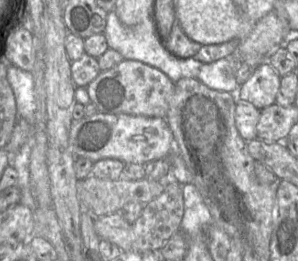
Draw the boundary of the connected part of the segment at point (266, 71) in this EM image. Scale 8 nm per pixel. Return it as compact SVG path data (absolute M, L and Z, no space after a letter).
M268 63L261 64L253 75L238 89L241 102L253 104L259 110L276 103L281 76Z

